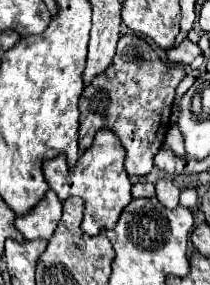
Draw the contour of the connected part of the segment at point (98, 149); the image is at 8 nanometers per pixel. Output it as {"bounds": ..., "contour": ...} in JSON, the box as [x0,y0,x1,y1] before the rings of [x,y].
{"bounds":[44,128,132,236],"contour":[[[100,128],[96,132],[92,146],[80,154],[78,162],[72,168],[66,164],[66,154],[58,154],[56,158],[44,162],[44,176],[60,200],[66,200],[68,196],[80,196],[86,202],[82,230],[90,236],[96,236],[100,230],[112,228],[120,218],[120,212],[132,200],[132,184],[124,170],[124,148],[120,146],[116,134],[108,128]]]}

